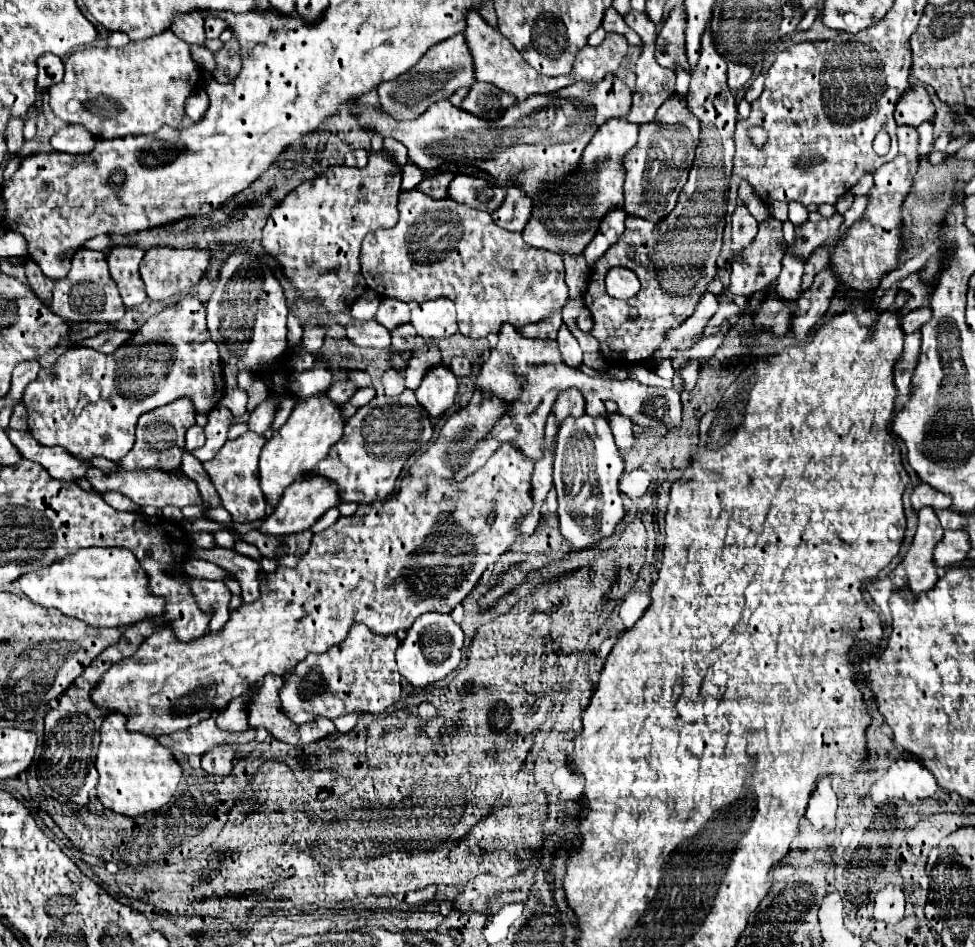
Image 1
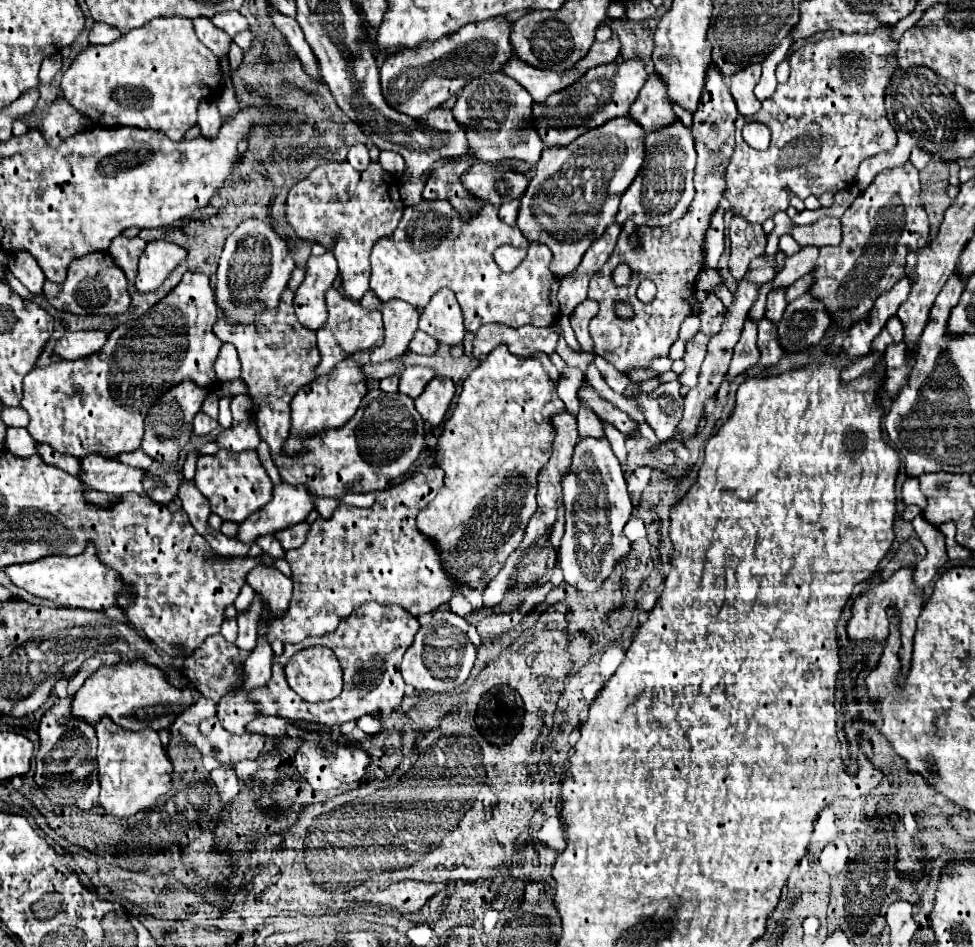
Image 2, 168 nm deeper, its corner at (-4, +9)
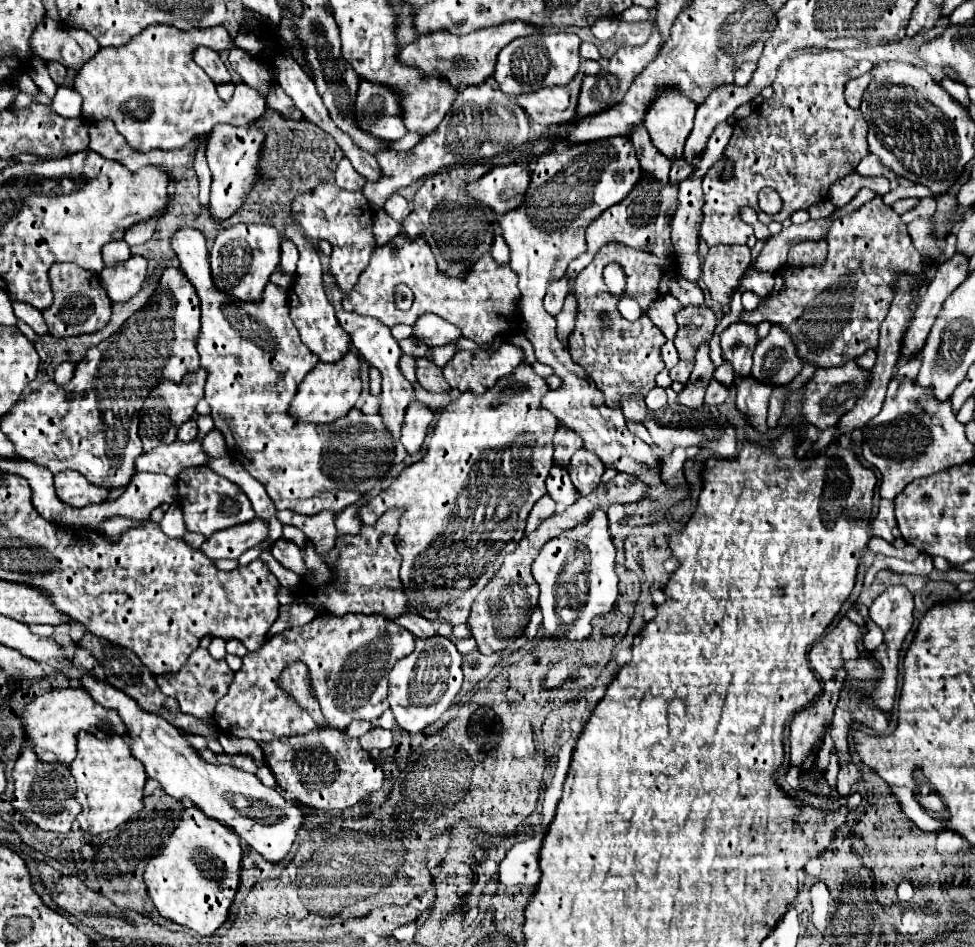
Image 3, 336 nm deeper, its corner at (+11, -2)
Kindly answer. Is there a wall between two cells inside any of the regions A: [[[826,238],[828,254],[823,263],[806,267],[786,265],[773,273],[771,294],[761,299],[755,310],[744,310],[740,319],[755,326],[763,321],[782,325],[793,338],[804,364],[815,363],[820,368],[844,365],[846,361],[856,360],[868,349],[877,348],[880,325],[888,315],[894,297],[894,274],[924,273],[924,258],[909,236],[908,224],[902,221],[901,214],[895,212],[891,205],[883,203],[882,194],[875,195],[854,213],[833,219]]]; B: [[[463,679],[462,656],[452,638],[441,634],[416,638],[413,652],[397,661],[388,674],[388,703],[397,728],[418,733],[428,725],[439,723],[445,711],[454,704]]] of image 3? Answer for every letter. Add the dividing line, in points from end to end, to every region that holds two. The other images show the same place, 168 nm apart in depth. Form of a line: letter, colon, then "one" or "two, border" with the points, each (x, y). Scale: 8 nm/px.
A: one
B: one

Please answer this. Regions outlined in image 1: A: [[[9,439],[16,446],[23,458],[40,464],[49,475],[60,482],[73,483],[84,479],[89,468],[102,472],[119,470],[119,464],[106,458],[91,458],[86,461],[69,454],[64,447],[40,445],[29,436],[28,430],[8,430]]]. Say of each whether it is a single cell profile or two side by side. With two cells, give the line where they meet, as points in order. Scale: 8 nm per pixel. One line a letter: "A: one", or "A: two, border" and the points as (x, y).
A: one

